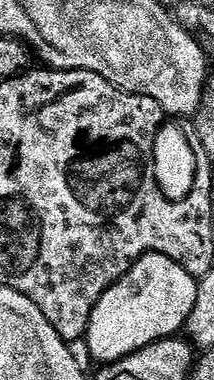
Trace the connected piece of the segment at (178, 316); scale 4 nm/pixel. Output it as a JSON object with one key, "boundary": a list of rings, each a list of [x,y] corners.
{"boundary":[[[147,253],[139,257],[123,279],[118,279],[92,309],[84,344],[95,364],[115,363],[157,339],[177,336],[185,328],[196,305],[198,279],[166,255]]]}

